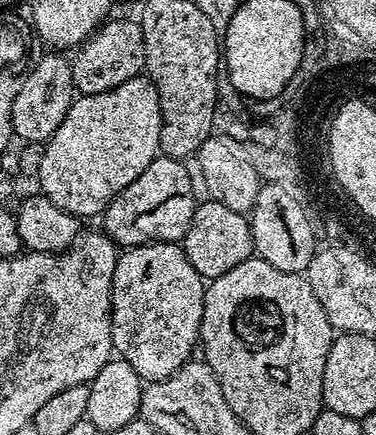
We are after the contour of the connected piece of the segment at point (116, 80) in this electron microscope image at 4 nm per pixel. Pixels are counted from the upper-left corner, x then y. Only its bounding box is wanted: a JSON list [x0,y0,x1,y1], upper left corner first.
[70,17,145,95]

